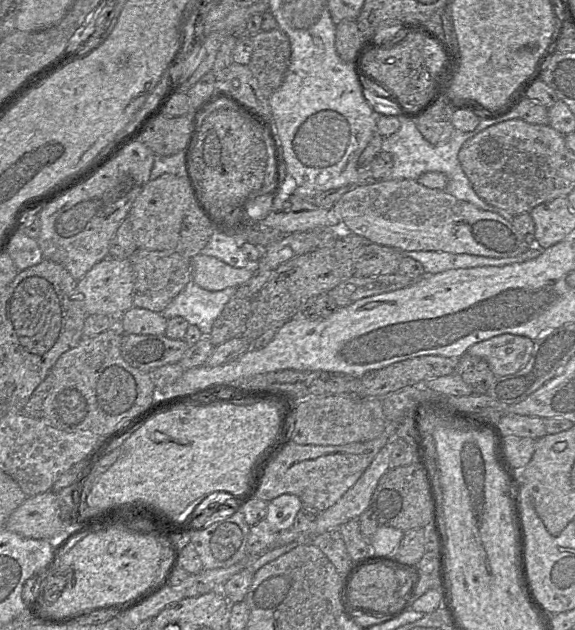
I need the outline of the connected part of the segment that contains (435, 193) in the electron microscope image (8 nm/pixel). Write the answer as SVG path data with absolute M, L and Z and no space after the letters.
M381 180L356 186L332 209L345 230L369 242L403 251L442 251L508 258L530 248L512 222L499 214L479 209L444 190L427 188L417 180Z

